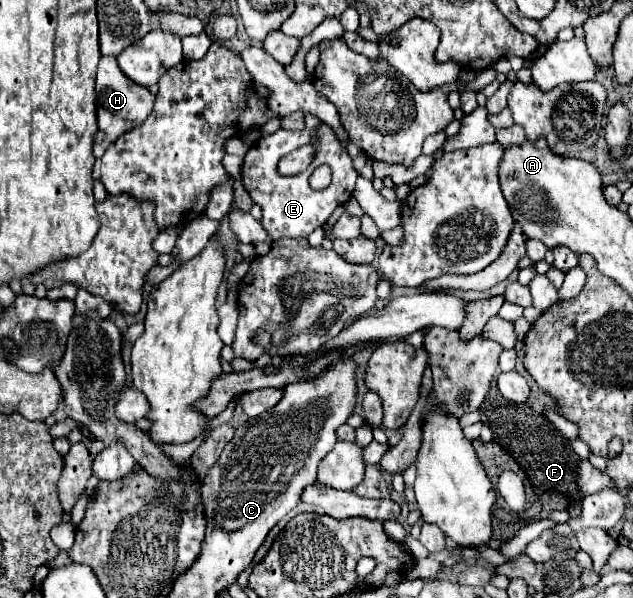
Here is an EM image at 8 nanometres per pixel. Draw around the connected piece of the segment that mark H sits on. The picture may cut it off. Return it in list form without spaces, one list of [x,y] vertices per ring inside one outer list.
[[[103,55],[99,59],[99,67],[97,67],[97,87],[95,87],[95,93],[97,93],[97,125],[99,125],[99,131],[95,135],[95,143],[93,143],[93,155],[99,159],[105,149],[119,137],[123,135],[125,131],[137,127],[143,123],[145,115],[149,115],[151,107],[153,107],[153,95],[133,83],[117,65],[117,59],[113,55]]]

